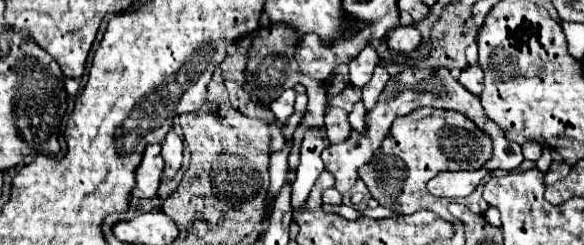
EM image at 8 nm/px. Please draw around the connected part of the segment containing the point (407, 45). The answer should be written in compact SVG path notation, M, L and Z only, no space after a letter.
M411 25L393 27L387 33L385 39L387 39L387 47L389 47L391 53L399 53L399 55L405 55L405 57L409 57L413 51L417 51L421 47L421 43L423 43L421 33Z

